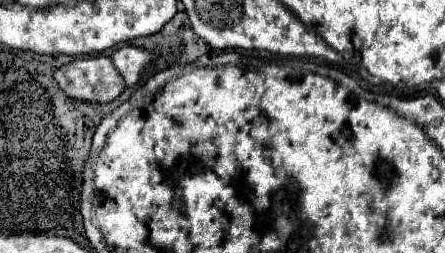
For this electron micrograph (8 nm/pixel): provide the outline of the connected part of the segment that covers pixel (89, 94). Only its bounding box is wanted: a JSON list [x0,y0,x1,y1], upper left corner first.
[56,57,126,103]

